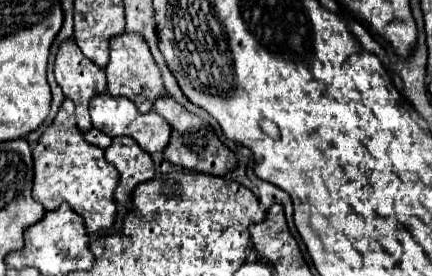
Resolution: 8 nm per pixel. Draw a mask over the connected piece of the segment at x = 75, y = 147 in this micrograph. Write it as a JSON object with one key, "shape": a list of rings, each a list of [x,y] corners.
{"shape":[[[69,98],[63,100],[55,120],[41,134],[37,146],[33,148],[35,162],[35,184],[33,198],[45,206],[45,210],[55,210],[61,202],[69,202],[71,208],[85,220],[87,232],[97,232],[109,228],[115,220],[117,208],[113,200],[113,190],[119,182],[115,166],[111,166],[99,146],[89,144],[75,124],[75,108]]]}

